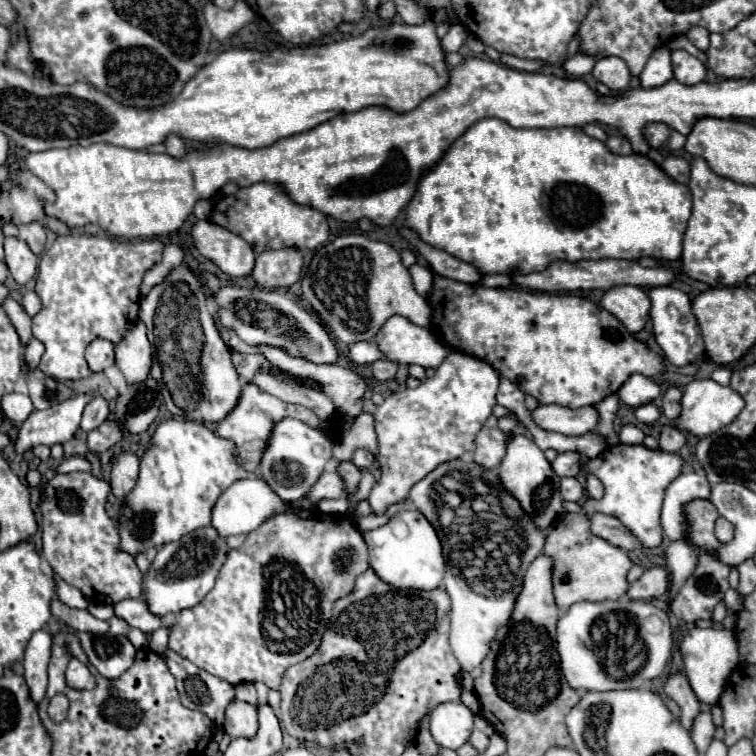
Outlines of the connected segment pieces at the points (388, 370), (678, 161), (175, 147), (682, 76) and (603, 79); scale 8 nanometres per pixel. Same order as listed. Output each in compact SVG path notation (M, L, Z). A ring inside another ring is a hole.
M377 360L377 362L371 364L371 370L373 370L373 376L375 376L377 380L385 382L385 380L395 378L395 374L397 374L397 364L395 364L395 362L389 362L389 360Z
M667 156L663 162L661 162L661 168L677 182L681 184L687 184L689 182L689 162L685 158L679 158L679 156Z
M169 136L165 140L165 146L167 146L167 154L173 156L173 158L183 158L185 156L185 142L177 136Z
M675 50L671 58L673 58L675 80L679 80L681 84L699 84L705 80L707 68L699 58L691 56L685 50Z
M615 56L597 60L597 64L593 68L593 76L597 82L605 84L609 90L625 90L631 80L631 74L629 74L629 68L625 66L625 62Z

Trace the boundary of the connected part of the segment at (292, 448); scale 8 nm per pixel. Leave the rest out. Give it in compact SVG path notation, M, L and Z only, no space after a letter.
M283 418L273 428L269 446L267 446L261 466L259 466L259 474L285 502L297 502L309 492L309 488L321 476L327 460L331 458L331 450L333 450L333 442L327 434L323 434L299 420Z

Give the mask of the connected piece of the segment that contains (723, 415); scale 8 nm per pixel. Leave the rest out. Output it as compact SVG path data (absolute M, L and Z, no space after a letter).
M693 380L683 390L683 410L681 416L675 420L675 426L681 430L687 430L695 436L709 436L733 422L737 414L745 408L745 400L741 394L737 394L731 386L721 386L715 380Z

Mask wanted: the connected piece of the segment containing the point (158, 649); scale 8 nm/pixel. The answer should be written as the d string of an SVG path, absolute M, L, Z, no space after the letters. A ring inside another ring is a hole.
M162 626L152 634L149 642L149 649L157 654L163 654L167 649L168 637L169 628Z

